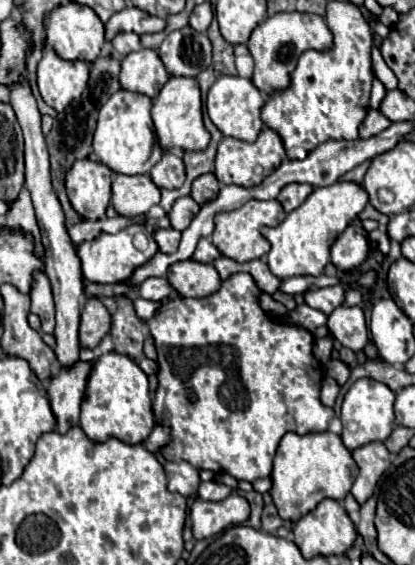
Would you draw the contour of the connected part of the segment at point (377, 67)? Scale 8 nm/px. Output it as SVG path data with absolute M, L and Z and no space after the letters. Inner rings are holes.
M373 47L373 73L375 73L375 77L385 85L387 91L391 91L391 89L397 87L397 77L395 77L395 73L385 65L385 61L383 61L383 57L381 57L381 53L379 53L377 47Z

